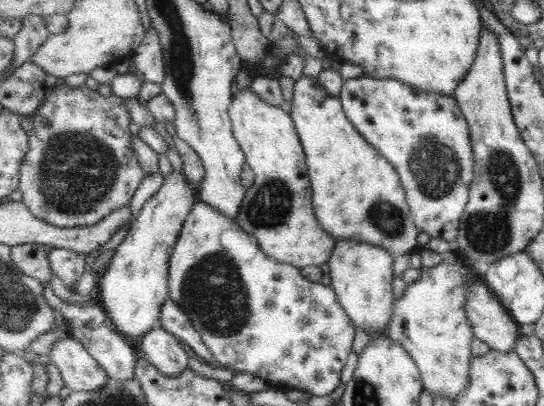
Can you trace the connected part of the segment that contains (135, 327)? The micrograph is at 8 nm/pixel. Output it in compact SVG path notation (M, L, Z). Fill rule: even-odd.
M174 169L169 177L164 179L158 192L143 204L127 235L115 249L109 266L99 275L101 283L96 291L99 293L100 303L105 307L112 327L126 338L141 340L149 331L160 325L161 309L169 298L169 261L186 218L191 214L197 201L197 193L190 187L186 174Z

